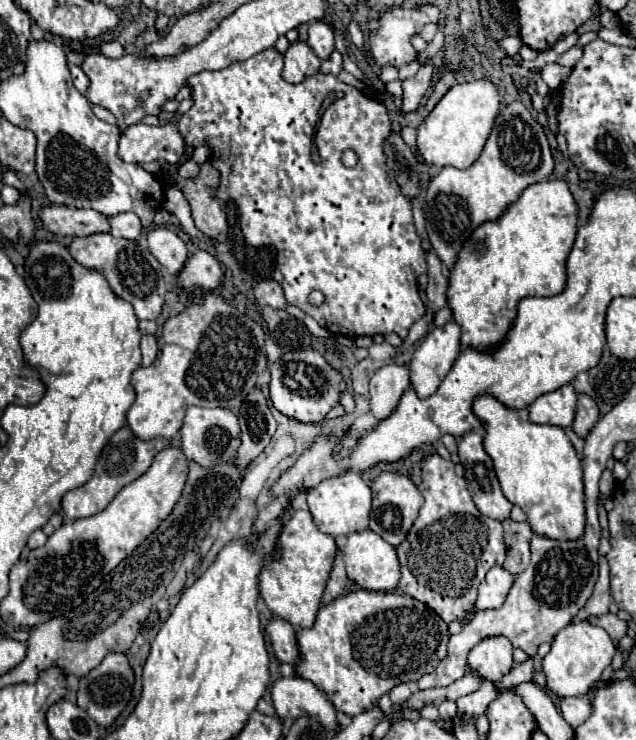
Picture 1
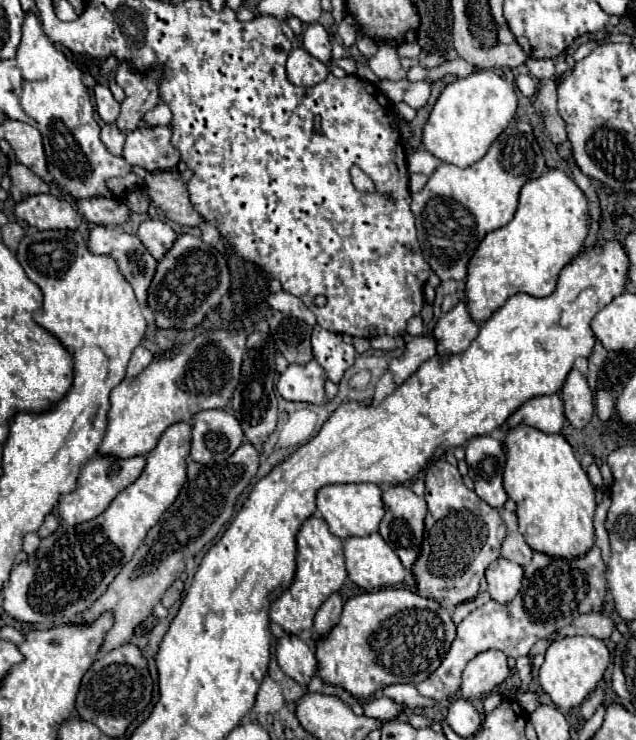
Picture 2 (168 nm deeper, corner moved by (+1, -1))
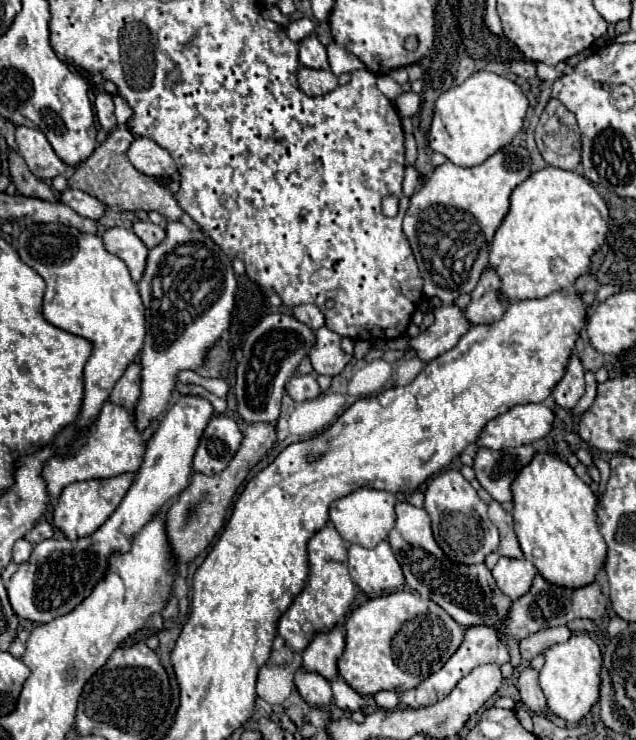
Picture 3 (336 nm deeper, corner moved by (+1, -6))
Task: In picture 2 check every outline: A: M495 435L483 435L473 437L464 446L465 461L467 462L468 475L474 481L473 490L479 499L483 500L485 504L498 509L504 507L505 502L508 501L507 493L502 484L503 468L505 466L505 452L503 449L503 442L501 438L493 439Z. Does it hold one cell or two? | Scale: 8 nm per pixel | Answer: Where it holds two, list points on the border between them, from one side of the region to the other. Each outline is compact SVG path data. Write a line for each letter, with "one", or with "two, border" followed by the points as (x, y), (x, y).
A: one

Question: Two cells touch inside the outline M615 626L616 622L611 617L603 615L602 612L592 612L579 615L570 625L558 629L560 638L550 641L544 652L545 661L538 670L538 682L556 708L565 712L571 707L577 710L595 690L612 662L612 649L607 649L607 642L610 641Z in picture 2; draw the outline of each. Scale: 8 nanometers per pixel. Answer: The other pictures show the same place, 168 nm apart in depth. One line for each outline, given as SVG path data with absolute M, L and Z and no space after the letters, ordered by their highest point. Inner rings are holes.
M602 612L584 613L573 619L570 625L558 629L560 638L582 635L590 635L609 642L611 633L615 629L616 622Z
M590 635L568 636L554 642L550 641L544 652L545 661L538 670L538 682L556 708L565 712L571 707L577 710L595 690L595 686L612 662L612 649L611 647L607 649L607 645L609 645L607 641Z

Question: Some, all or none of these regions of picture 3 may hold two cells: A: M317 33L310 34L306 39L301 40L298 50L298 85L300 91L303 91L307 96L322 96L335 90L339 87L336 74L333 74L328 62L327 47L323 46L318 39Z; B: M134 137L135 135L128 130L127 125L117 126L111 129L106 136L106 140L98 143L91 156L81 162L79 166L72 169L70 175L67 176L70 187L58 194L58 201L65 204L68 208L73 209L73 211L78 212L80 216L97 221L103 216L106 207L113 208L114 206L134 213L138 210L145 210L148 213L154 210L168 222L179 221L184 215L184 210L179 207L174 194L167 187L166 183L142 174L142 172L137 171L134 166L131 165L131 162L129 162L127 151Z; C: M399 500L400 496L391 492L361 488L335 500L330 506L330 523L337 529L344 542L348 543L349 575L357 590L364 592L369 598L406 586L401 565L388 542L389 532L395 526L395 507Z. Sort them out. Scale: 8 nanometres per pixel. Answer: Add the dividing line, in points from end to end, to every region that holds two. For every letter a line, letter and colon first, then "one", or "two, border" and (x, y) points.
A: two, border (299, 66), (314, 68), (329, 69)
B: two, border (69, 187), (85, 191), (95, 197), (105, 207)
C: two, border (387, 539), (381, 540), (373, 547), (364, 547), (358, 543), (350, 543), (348, 545)

